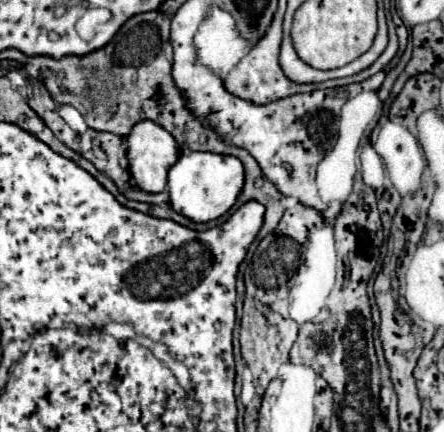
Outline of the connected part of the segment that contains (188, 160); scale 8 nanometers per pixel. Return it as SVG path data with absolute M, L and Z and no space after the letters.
M185 150L169 170L167 188L171 196L171 206L175 212L187 216L193 222L215 220L235 204L243 188L243 178L243 164L235 156Z

